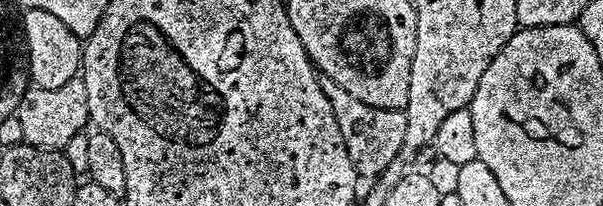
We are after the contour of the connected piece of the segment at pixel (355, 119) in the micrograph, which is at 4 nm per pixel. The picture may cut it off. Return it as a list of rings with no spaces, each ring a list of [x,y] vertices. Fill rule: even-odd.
[[[320,78],[319,84],[325,97],[329,97],[329,105],[333,109],[333,117],[337,117],[337,129],[341,129],[349,161],[353,161],[353,169],[360,180],[374,180],[389,165],[389,161],[397,157],[405,141],[406,110],[377,109],[373,105],[365,105],[365,101],[357,101],[357,97],[352,97],[332,79]]]

